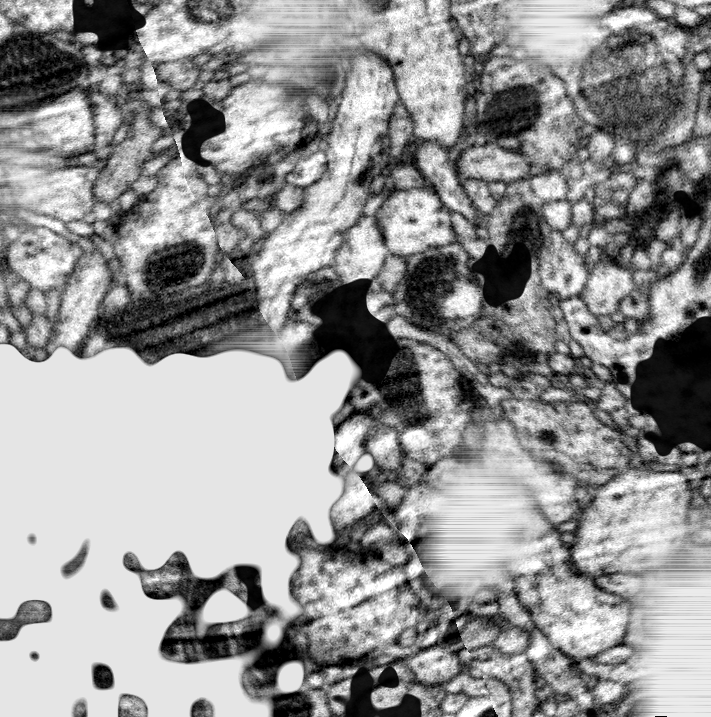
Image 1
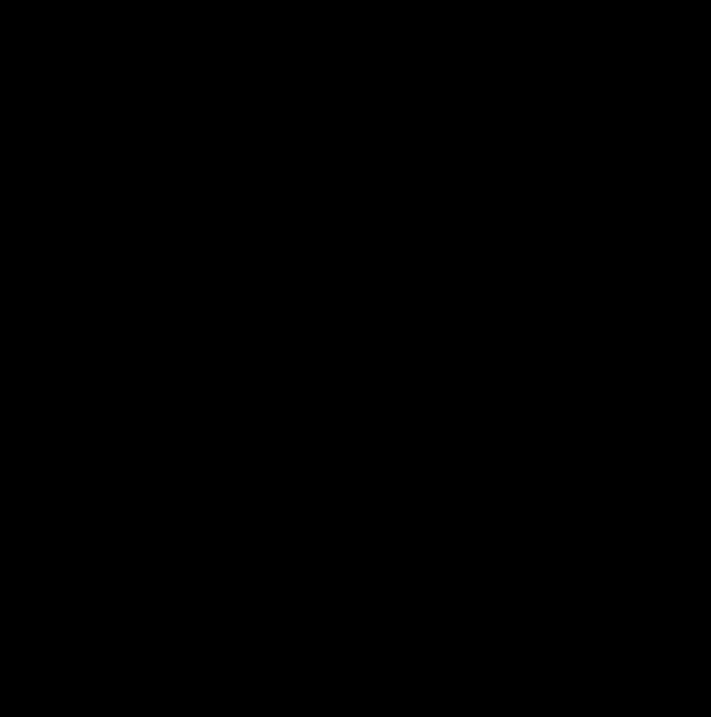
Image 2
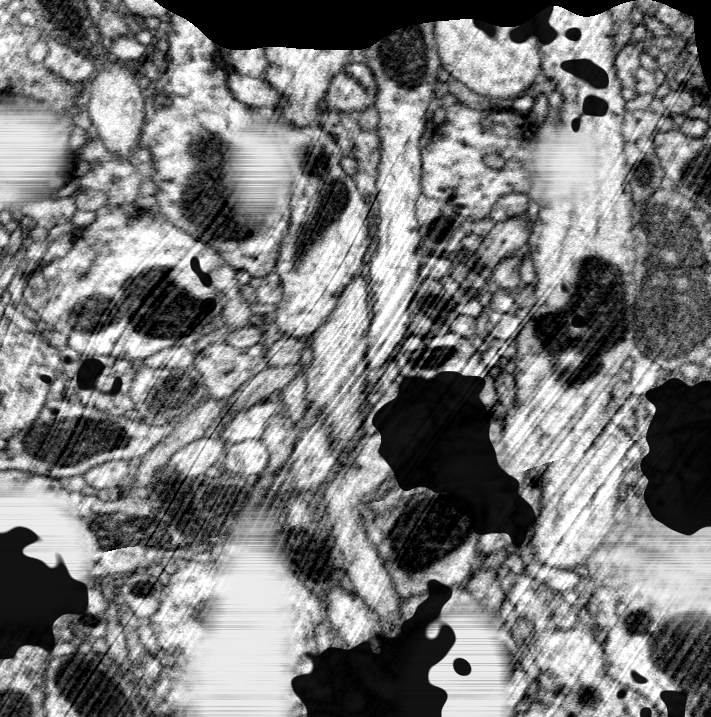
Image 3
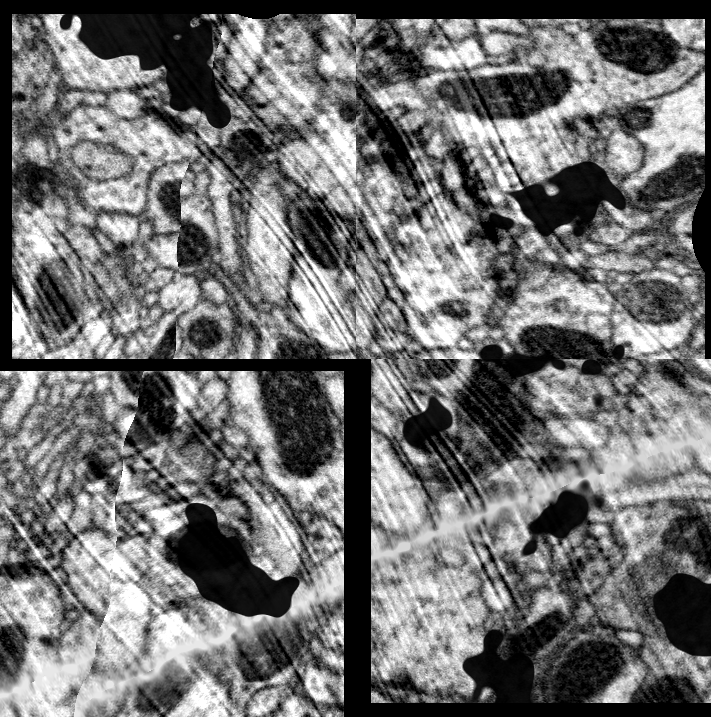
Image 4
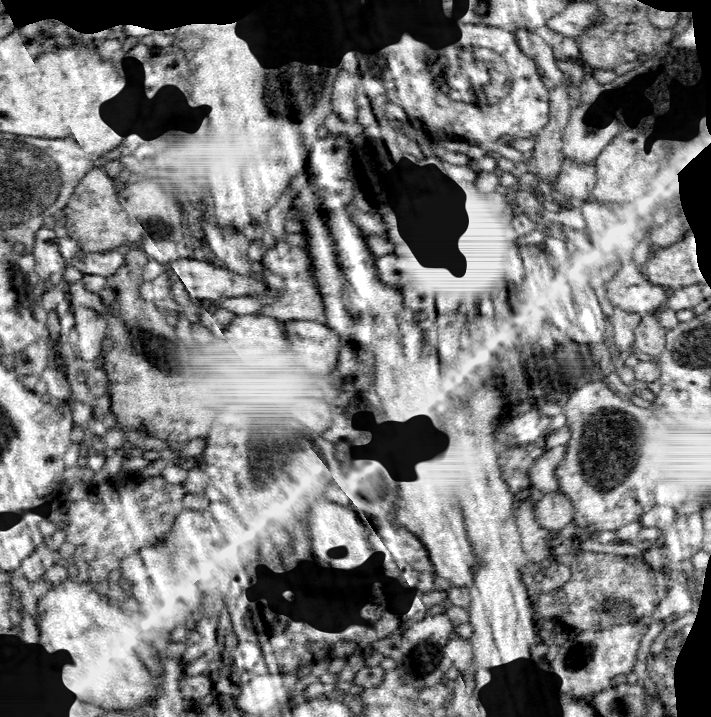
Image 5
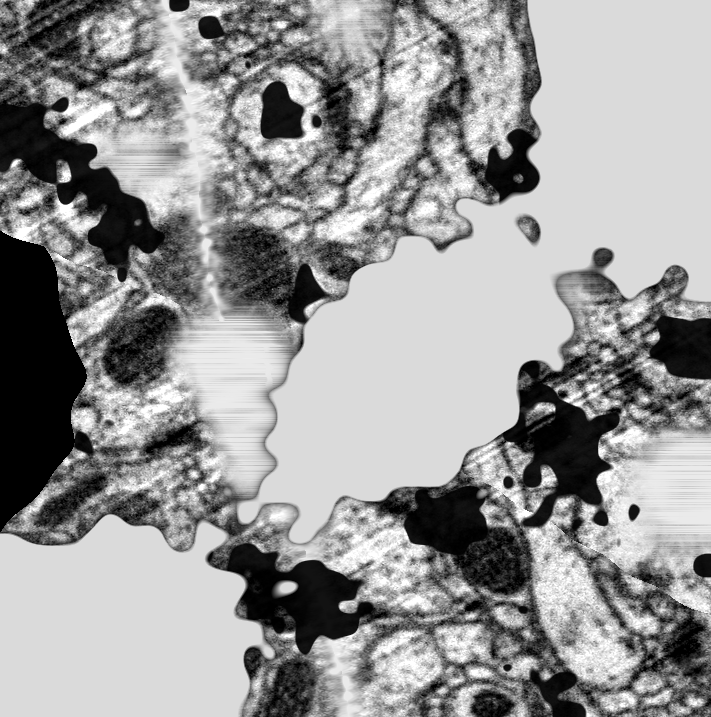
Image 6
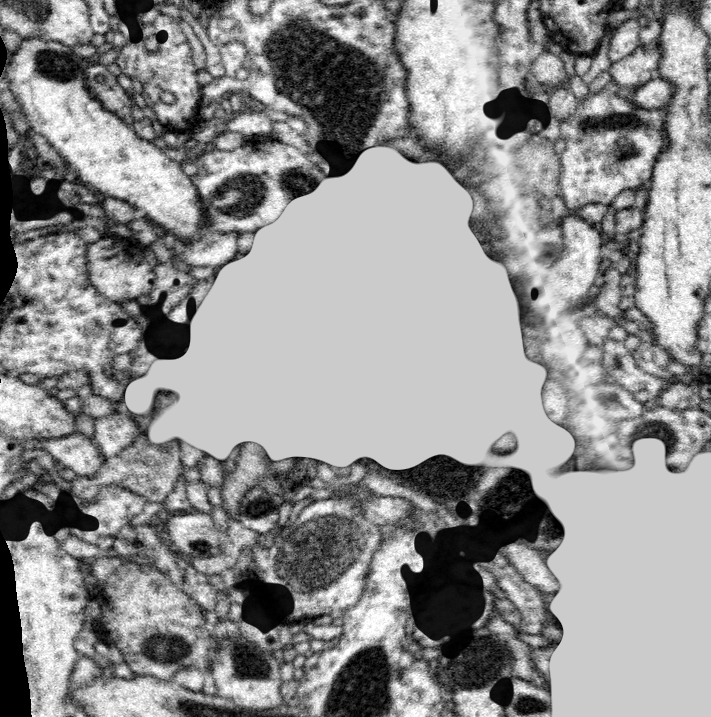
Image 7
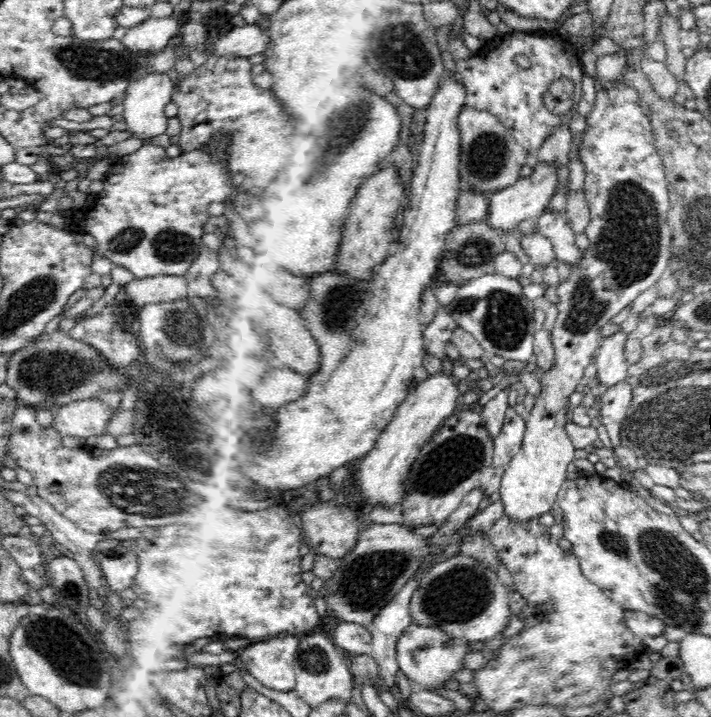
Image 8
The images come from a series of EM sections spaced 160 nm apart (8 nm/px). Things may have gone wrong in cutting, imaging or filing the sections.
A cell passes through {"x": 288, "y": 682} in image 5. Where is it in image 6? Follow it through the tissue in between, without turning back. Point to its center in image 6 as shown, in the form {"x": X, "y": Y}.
{"x": 459, "y": 644}

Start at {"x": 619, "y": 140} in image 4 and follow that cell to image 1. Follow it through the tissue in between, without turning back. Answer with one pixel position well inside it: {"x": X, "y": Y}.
{"x": 63, "y": 126}

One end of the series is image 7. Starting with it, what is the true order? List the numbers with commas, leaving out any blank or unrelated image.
7, 3, 8, 4, 6, 1, 5

